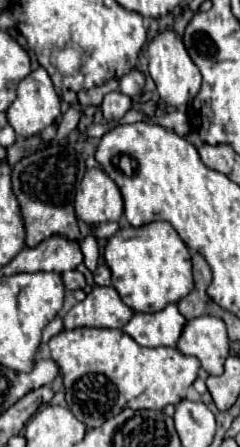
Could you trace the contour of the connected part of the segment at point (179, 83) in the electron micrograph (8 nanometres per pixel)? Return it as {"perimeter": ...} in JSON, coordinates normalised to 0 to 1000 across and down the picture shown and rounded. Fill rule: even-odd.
{"perimeter":[[[721,60],[671,65],[613,101],[613,123],[621,123],[621,163],[654,190],[671,221],[688,221],[729,244],[771,244],[788,235],[788,226],[804,226],[804,217],[821,213],[821,199],[838,195],[838,163],[829,163],[821,145],[804,145],[788,119],[779,119],[754,83],[729,74],[729,65]]]}

